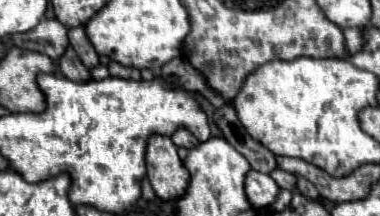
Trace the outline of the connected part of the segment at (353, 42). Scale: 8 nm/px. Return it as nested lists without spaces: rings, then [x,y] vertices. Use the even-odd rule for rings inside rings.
[[[353,28],[345,30],[345,38],[347,38],[347,48],[349,48],[349,54],[355,54],[361,50],[363,46],[363,30],[357,30],[353,32]],[[355,46],[355,48],[353,48]]]

